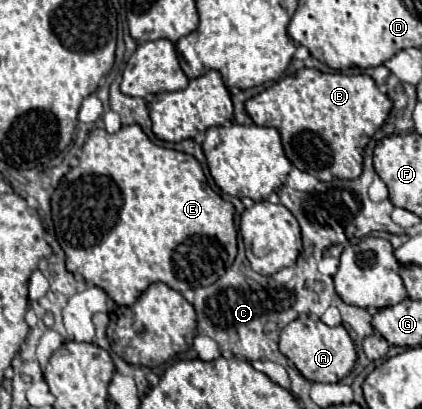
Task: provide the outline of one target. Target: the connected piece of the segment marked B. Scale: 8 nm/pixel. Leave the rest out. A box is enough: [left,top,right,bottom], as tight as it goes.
[246,68,392,180]

